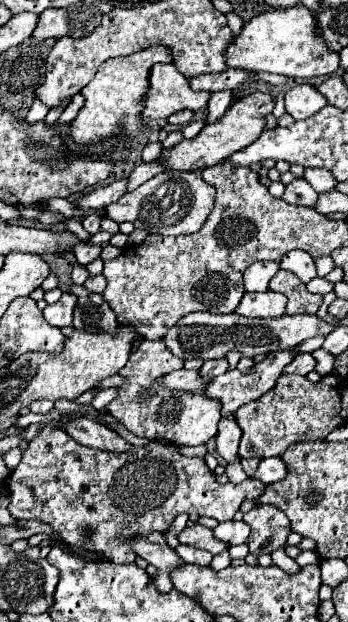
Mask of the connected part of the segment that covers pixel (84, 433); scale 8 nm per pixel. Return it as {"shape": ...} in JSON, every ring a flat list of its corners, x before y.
{"shape":[[79,418,67,424,65,432,69,432,79,444,89,446,89,448,99,448,107,452,127,452,131,450,131,444,125,442,123,436,119,436,115,430,109,426,89,420,89,418]]}

